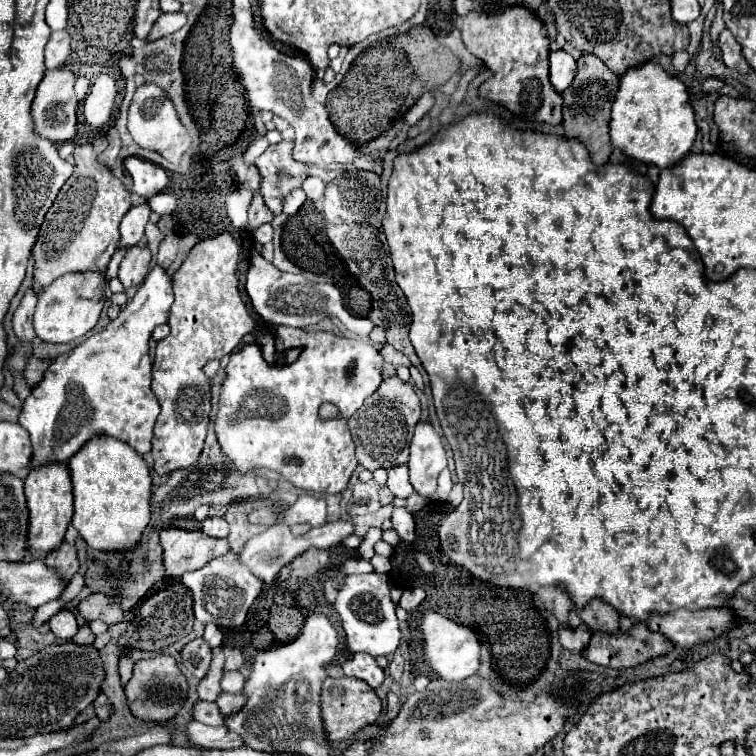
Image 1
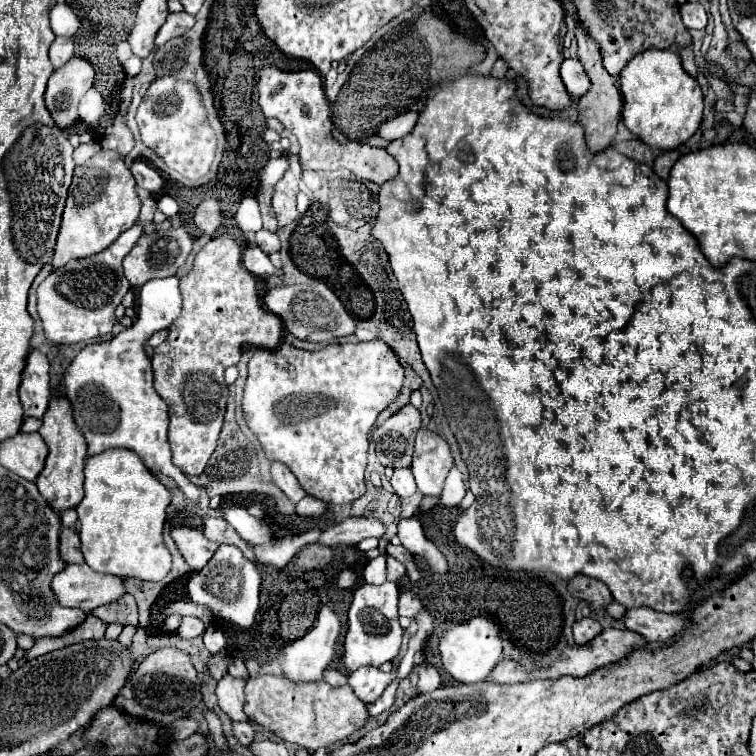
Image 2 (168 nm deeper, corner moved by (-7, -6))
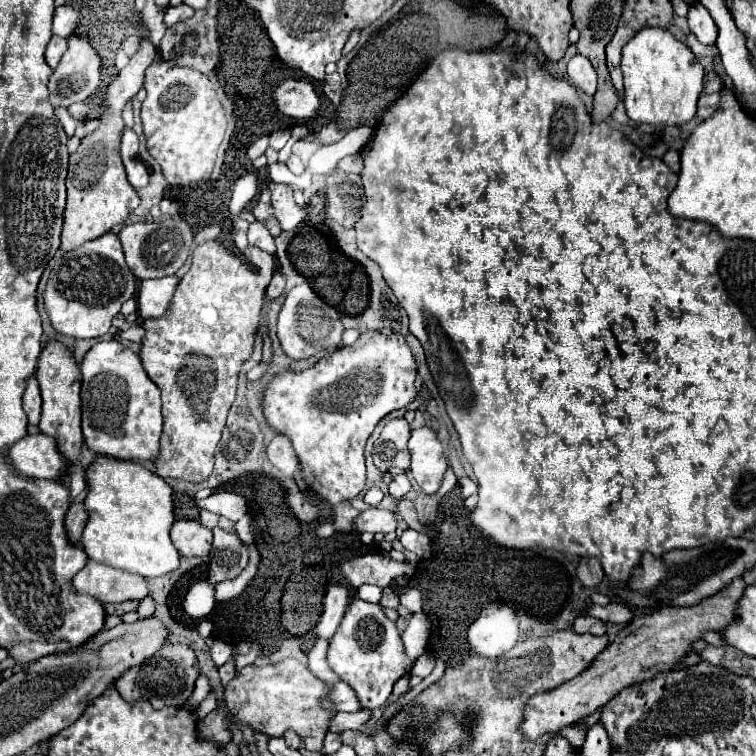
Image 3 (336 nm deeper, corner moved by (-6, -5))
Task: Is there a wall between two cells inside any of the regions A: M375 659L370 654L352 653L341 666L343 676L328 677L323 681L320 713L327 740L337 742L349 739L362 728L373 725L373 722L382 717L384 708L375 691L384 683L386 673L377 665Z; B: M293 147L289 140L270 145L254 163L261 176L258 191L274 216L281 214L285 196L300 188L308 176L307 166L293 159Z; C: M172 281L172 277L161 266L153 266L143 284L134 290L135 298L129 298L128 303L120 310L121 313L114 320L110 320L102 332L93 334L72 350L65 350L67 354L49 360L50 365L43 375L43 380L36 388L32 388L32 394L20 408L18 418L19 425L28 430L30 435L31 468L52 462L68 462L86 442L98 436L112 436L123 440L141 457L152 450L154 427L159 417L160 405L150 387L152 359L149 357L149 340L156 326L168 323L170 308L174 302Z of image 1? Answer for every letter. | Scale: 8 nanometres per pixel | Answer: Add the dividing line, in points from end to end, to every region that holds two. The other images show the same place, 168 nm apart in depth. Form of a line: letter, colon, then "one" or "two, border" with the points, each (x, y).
A: two, border (343, 675), (362, 679), (374, 691)
B: one
C: one

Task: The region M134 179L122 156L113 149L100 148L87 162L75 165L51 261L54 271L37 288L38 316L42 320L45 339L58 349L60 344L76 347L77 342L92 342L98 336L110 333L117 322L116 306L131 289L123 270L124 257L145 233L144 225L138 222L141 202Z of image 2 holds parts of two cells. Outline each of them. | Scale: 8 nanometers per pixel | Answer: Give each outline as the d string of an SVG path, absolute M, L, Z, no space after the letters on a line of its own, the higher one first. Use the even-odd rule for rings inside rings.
M100 148L87 162L75 165L51 261L54 269L105 251L122 232L138 223L141 202L134 179L122 156L113 149Z
M138 222L122 232L105 251L85 259L72 260L66 266L54 269L39 284L37 308L46 341L58 349L61 348L60 344L76 347L77 342L92 342L98 336L112 331L117 322L114 313L116 306L121 304L122 297L131 289L123 270L124 257L144 233L144 225Z

